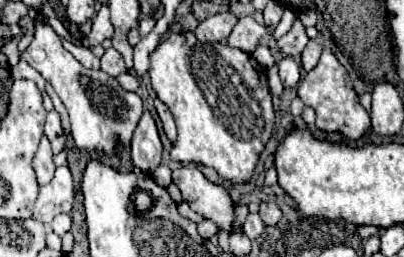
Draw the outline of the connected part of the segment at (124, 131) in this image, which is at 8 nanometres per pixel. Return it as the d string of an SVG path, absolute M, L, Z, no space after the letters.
M35 25L35 37L21 53L21 61L37 69L61 97L71 119L71 135L79 149L113 153L117 145L129 145L143 111L143 103L137 93L123 91L117 79L103 71L85 69L69 51L63 49L57 33L49 25Z

